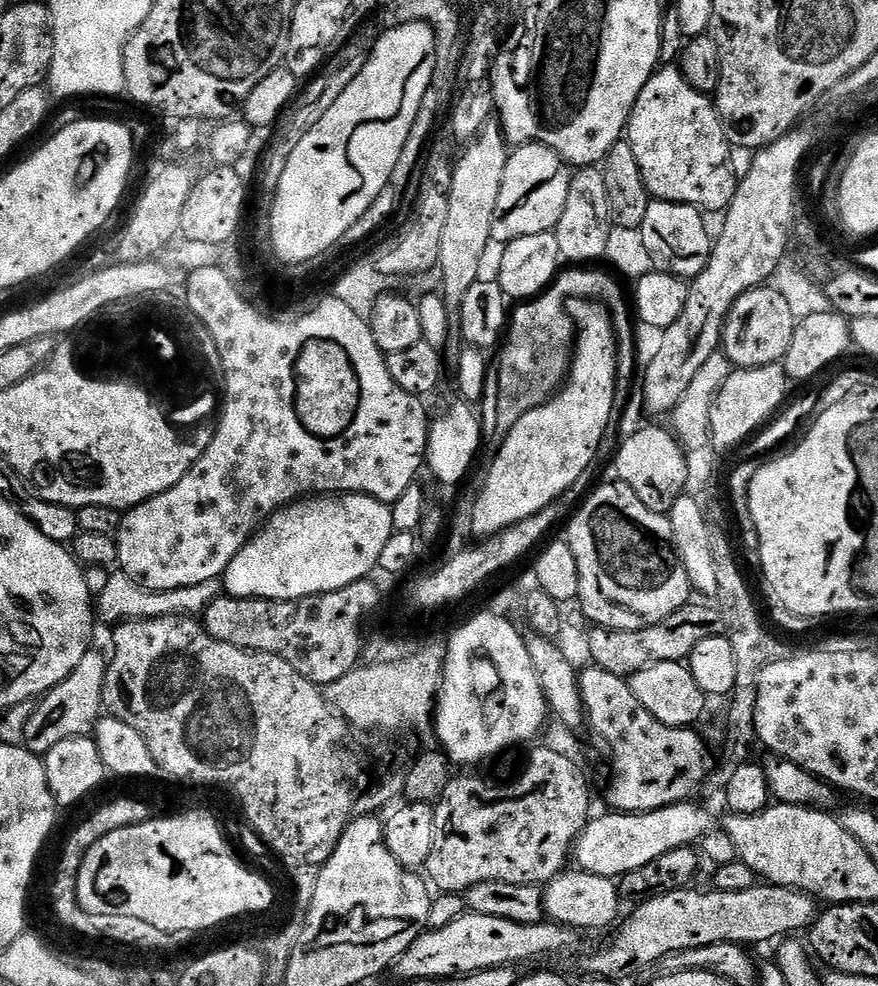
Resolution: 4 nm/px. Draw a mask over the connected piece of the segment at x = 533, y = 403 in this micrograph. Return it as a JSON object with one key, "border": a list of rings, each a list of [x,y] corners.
{"border":[[[572,266],[569,269],[569,272],[561,271],[539,296],[517,303],[511,313],[499,349],[500,357],[496,364],[494,360],[494,378],[486,382],[484,398],[478,404],[480,439],[485,457],[496,456],[510,430],[514,430],[518,418],[551,400],[568,379],[568,369],[572,366],[572,353],[576,347],[576,325],[568,317],[569,300],[594,300],[611,312],[618,349],[613,421],[619,422],[628,408],[632,375],[636,372],[636,332],[632,329],[634,316],[630,311],[629,297],[628,300],[624,297],[618,285],[604,284],[604,276],[600,272],[587,272],[589,269],[584,266]]]}

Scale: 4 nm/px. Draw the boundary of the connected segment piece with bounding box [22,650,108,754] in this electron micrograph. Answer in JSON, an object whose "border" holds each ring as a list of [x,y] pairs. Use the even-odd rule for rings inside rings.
{"border":[[[89,650],[74,666],[74,670],[58,686],[44,693],[36,711],[25,724],[23,747],[43,754],[54,750],[58,742],[66,742],[66,738],[92,736],[97,722],[100,721],[104,708],[104,679],[108,669],[108,660],[97,650]]]}

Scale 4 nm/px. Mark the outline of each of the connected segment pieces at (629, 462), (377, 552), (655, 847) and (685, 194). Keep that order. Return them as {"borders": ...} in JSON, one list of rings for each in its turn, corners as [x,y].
{"borders":[[[[667,427],[664,428],[640,428],[633,436],[626,437],[620,449],[617,452],[615,449],[614,464],[616,460],[615,479],[619,483],[630,486],[650,510],[667,514],[676,499],[685,495],[688,457],[684,445]]],[[[320,494],[315,498],[301,498],[280,509],[273,516],[264,521],[256,535],[249,540],[242,550],[238,550],[236,557],[230,562],[230,566],[224,571],[222,577],[223,591],[229,596],[236,596],[239,600],[301,600],[304,596],[317,596],[323,592],[342,590],[354,582],[365,579],[371,568],[375,569],[380,563],[382,546],[392,537],[392,509],[382,501],[376,500],[373,496],[362,496],[359,494]]],[[[692,803],[671,804],[668,808],[639,814],[613,811],[608,814],[612,816],[589,819],[584,832],[576,840],[575,867],[595,876],[619,878],[646,866],[646,862],[662,858],[662,854],[670,854],[670,850],[699,845],[709,832],[710,824],[707,810]]],[[[661,67],[646,82],[642,94],[638,94],[632,117],[628,120],[626,139],[634,150],[634,158],[638,158],[638,170],[642,170],[642,182],[646,182],[649,197],[689,204],[705,214],[723,213],[732,203],[738,172],[732,169],[732,164],[728,161],[730,145],[724,128],[720,125],[713,97],[694,90],[690,82],[686,82],[679,67]]]]}

